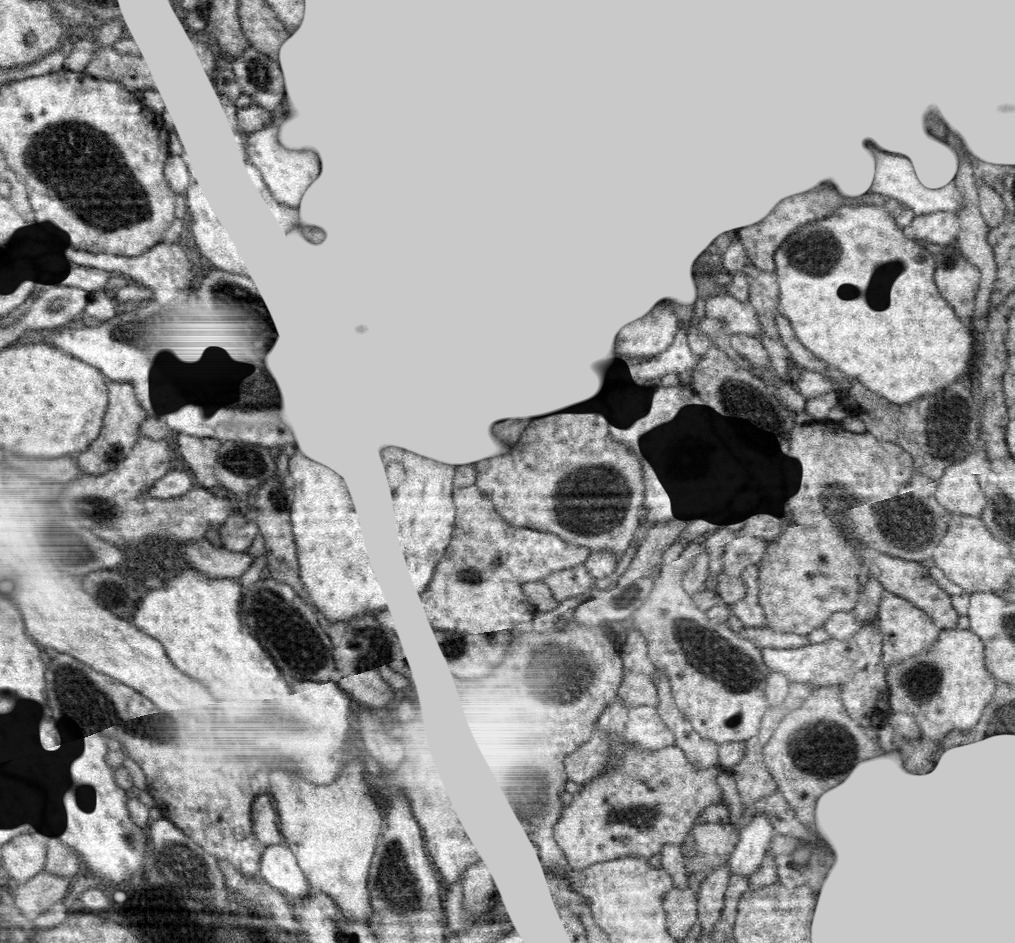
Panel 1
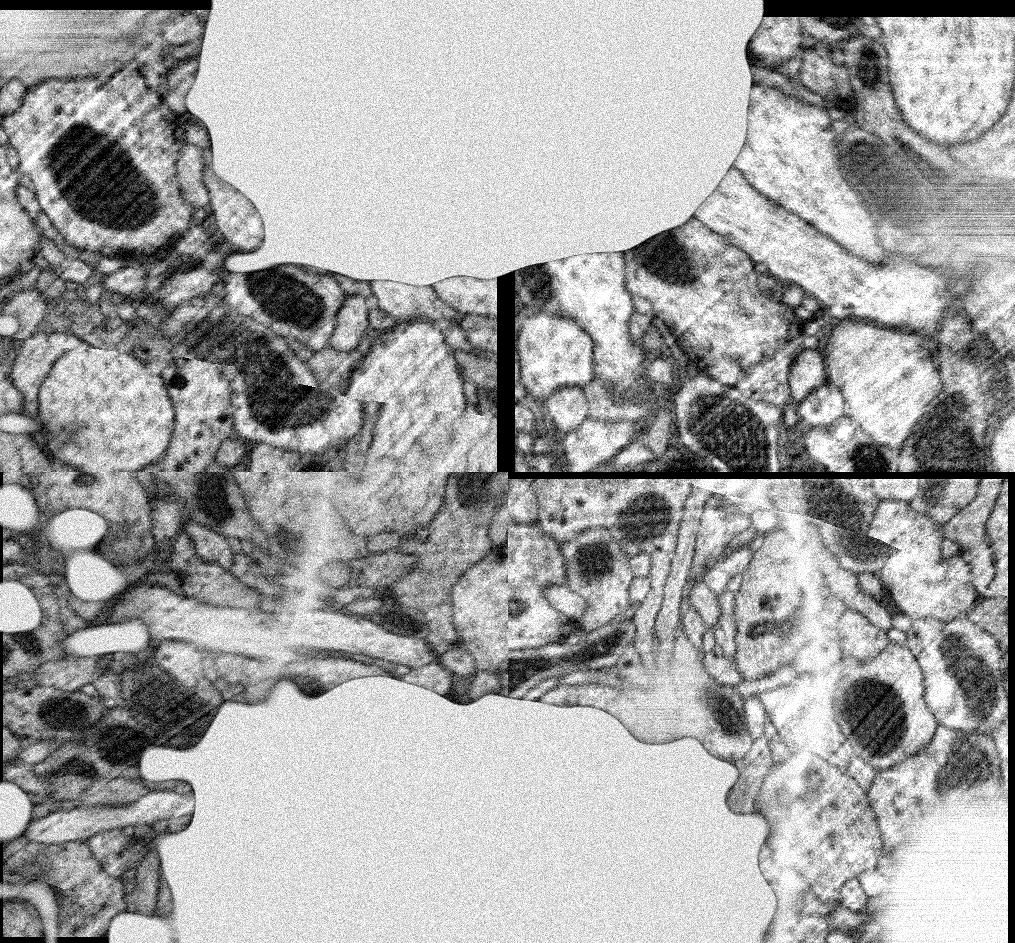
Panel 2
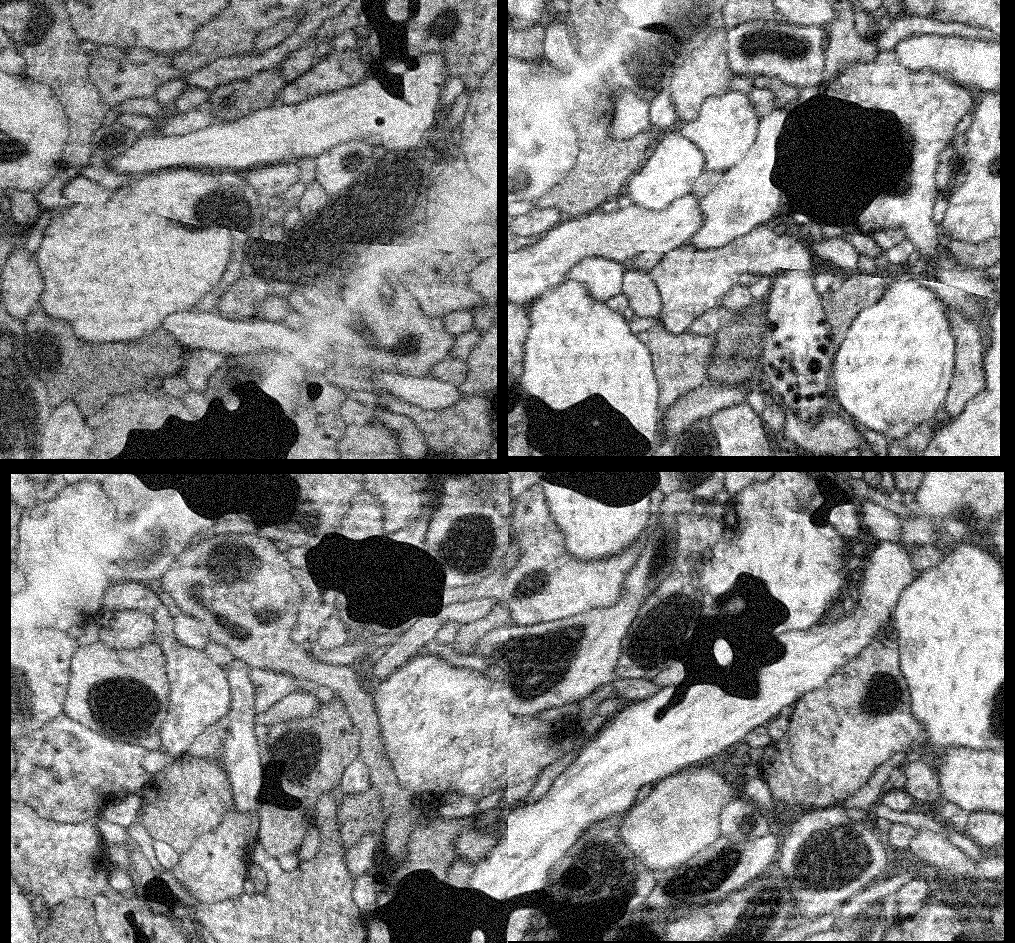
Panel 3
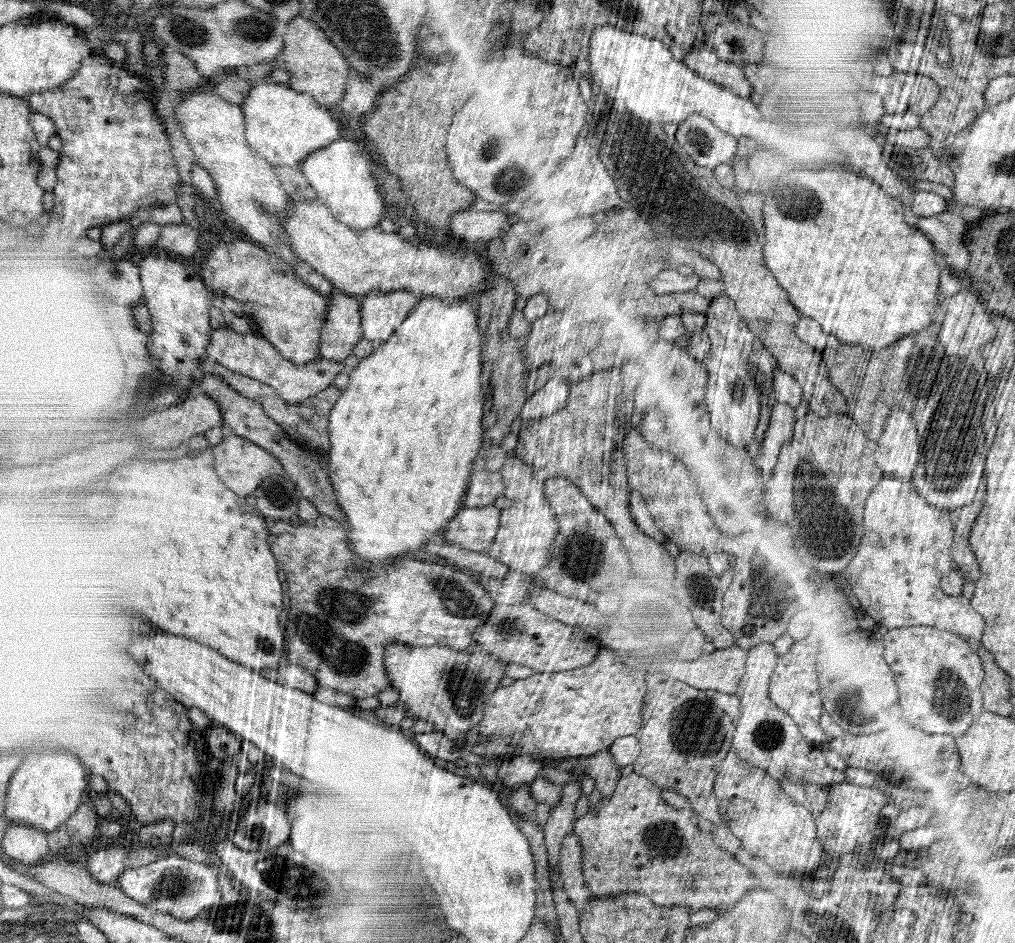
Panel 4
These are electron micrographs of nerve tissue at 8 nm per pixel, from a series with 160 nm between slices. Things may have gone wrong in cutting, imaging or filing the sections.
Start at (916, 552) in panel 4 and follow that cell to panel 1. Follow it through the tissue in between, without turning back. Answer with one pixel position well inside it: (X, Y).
(970, 556)

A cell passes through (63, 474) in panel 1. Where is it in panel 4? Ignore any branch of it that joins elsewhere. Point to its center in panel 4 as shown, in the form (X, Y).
(198, 414)

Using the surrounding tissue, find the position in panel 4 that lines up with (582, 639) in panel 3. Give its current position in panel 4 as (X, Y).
(414, 658)

